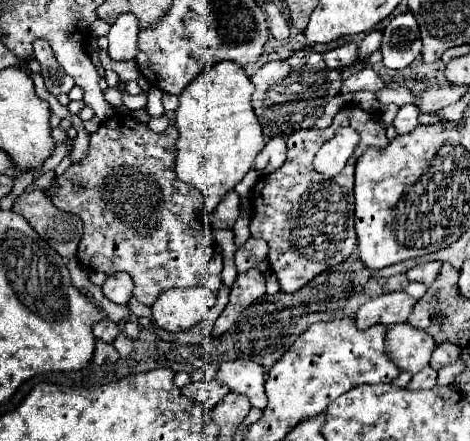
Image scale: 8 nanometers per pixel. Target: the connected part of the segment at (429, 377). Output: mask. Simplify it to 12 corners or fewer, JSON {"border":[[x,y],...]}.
{"border":[[427,365],[407,387],[431,389],[437,383],[437,371]]}

